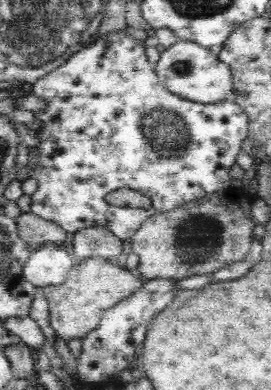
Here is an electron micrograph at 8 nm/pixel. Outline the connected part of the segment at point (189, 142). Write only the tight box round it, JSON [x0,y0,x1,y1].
[27,30,250,240]

